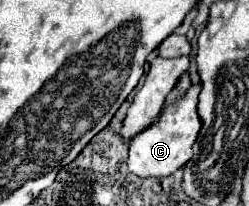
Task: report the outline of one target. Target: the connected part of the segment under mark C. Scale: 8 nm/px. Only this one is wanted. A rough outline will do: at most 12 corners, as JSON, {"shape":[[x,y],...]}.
{"shape":[[201,87],[129,143],[129,171],[165,177],[193,155]]}

